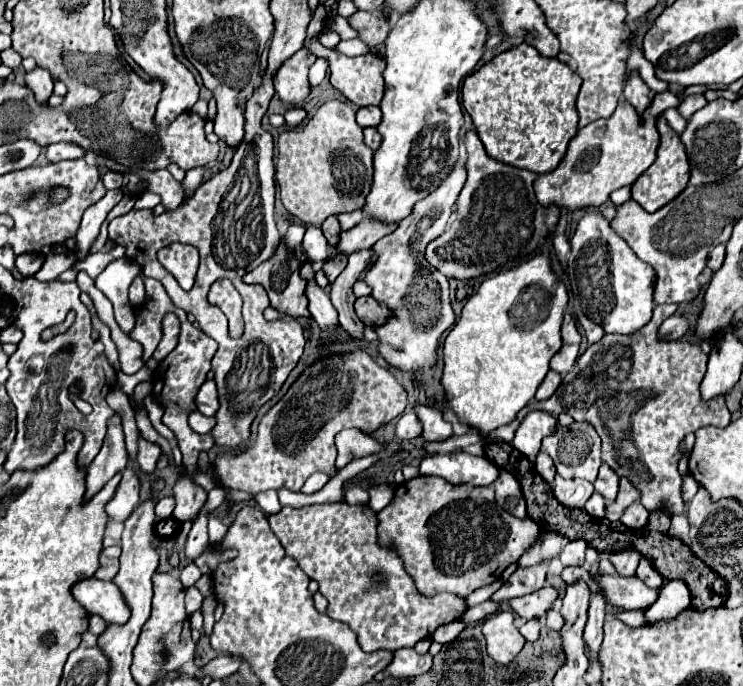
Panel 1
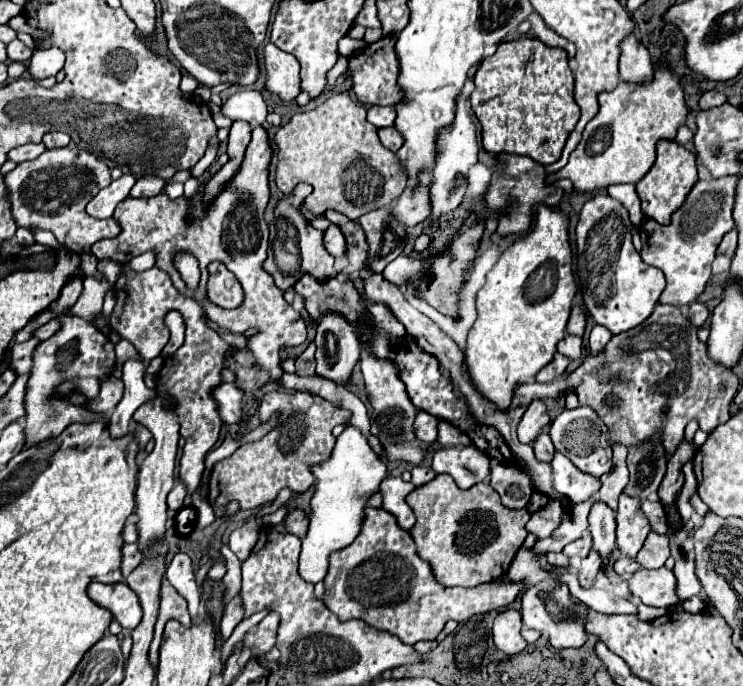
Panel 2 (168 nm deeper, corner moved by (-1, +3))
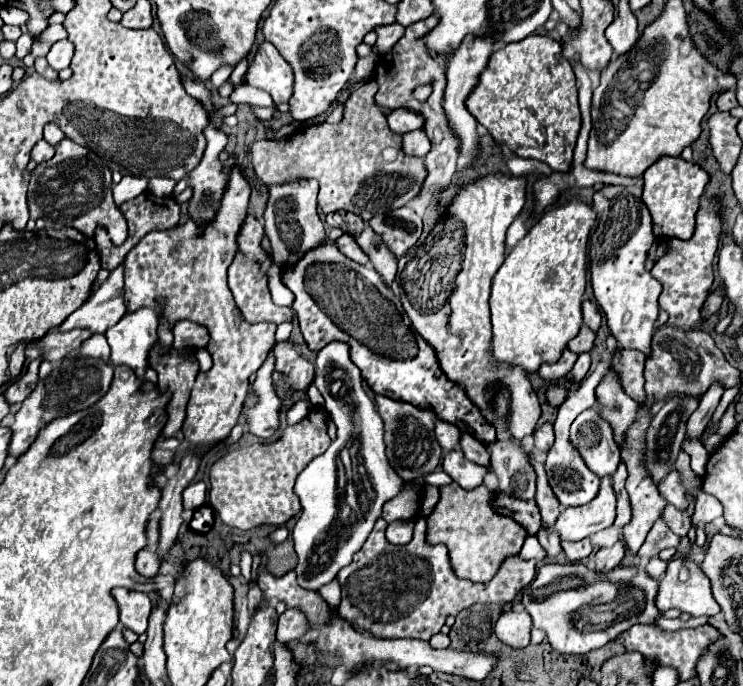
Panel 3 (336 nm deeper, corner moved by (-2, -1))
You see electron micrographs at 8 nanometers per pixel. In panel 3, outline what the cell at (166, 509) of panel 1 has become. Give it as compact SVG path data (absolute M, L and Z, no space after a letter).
M194 482L182 492L182 504L184 510L194 510L200 508L206 500L206 484L204 482Z

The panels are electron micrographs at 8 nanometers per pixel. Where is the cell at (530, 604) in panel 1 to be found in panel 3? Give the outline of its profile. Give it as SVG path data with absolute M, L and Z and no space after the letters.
M544 564L538 568L536 578L522 590L522 604L534 620L534 628L546 632L548 642L556 654L586 654L614 640L620 632L634 624L650 624L658 616L654 606L658 582L652 580L644 570L628 570L624 566L614 568L608 574L588 570L584 564Z

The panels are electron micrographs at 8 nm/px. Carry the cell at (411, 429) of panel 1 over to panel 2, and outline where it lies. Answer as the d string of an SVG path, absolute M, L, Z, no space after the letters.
M419 412L417 414L417 420L415 420L415 432L417 432L417 438L423 440L425 444L431 444L431 442L437 442L437 424L439 420L427 412Z

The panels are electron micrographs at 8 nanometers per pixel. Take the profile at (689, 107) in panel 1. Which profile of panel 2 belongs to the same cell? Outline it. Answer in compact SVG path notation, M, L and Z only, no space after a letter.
M709 90L709 92L705 92L703 96L701 96L701 100L699 100L699 106L703 108L703 110L707 110L707 108L715 108L715 106L721 106L721 104L725 104L727 102L727 96L723 94L723 92L717 92L717 90Z

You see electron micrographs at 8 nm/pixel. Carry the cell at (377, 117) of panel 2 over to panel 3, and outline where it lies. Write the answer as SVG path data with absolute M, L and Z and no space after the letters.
M398 108L398 110L392 110L388 116L388 126L392 132L396 134L404 134L404 132L412 132L412 130L418 130L422 128L424 120L420 114L416 114L414 110L408 110L408 108Z

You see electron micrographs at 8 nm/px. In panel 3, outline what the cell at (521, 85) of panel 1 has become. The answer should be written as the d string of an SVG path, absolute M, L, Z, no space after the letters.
M542 34L498 48L466 106L496 144L506 144L516 156L546 162L552 170L564 174L580 132L580 110L572 66L560 52L562 46Z

